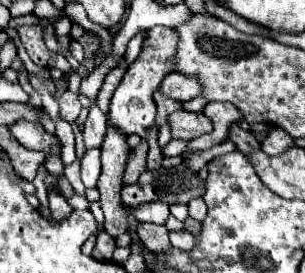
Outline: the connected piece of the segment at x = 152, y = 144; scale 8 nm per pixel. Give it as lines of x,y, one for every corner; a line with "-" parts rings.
151,27
147,31
147,37
143,41
143,49
139,57
127,67
127,73
123,75
119,87
115,89
111,97
111,107
109,107
109,117
113,125
117,125
125,135
137,133
139,137
149,141
149,151
147,155
147,169
157,170
161,167
163,155
157,145
157,127
155,127
155,111
157,105
153,101
153,93
159,89
161,81
175,69
175,51
177,51
179,35
171,27

